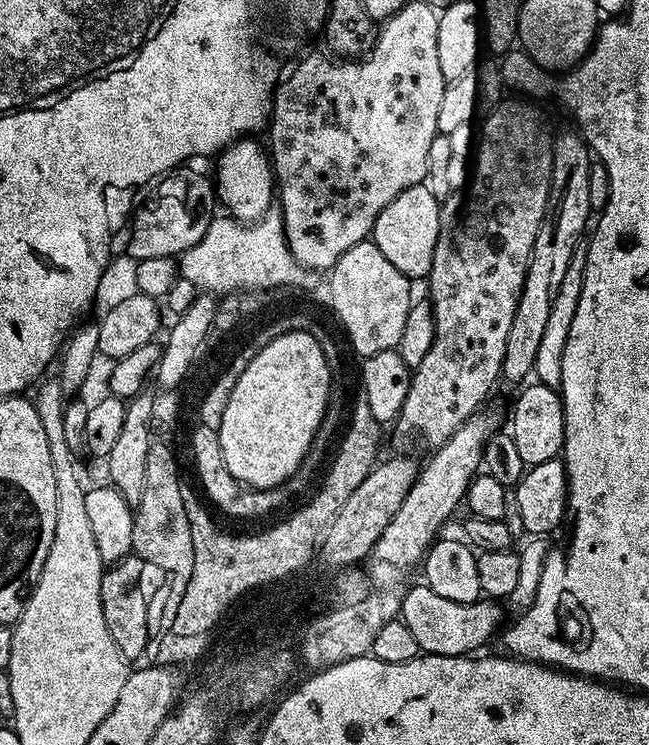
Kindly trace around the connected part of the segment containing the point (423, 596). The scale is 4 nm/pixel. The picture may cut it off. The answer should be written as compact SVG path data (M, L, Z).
M417 582L409 587L402 598L399 619L403 620L406 630L414 634L414 642L418 642L421 653L429 656L467 656L481 651L480 648L492 635L502 628L500 619L504 612L499 603L488 598L475 600L472 604L453 602L451 598L442 598L442 594L434 594L428 585Z

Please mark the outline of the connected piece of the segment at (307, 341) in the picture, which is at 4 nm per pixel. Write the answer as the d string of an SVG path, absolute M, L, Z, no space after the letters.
M294 331L274 338L254 355L230 394L230 402L218 429L222 458L226 462L226 470L250 488L273 488L286 483L303 462L323 420L328 391L332 388L332 374L327 368L319 339L312 336L311 331Z

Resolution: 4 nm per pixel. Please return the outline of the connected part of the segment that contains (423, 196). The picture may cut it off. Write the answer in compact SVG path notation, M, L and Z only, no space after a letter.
M427 183L416 184L410 190L402 190L372 227L371 241L398 266L402 275L409 281L423 281L427 277L430 266L434 262L434 246L438 246L438 234L440 233L440 205L441 201L430 194Z

